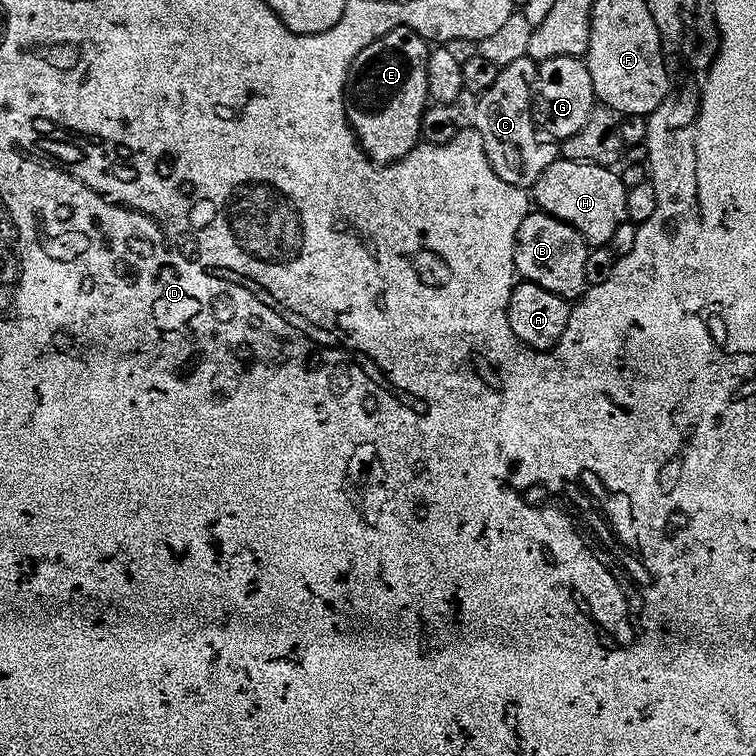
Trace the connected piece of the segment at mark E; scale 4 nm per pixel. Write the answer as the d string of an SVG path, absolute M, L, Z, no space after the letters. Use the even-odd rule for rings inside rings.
M400 28L375 40L362 54L352 57L348 75L348 91L344 94L344 105L348 111L348 124L360 139L360 145L371 160L381 166L397 164L406 158L421 143L422 118L430 106L428 95L428 54L430 44L418 33L408 28Z

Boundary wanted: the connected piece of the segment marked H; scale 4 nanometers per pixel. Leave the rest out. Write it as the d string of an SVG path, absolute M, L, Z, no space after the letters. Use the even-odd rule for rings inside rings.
M563 158L555 160L546 170L546 174L538 178L534 189L535 207L547 216L574 226L574 230L581 232L589 245L611 245L615 232L626 220L628 188L620 181L618 173L619 171L597 164L570 162Z

